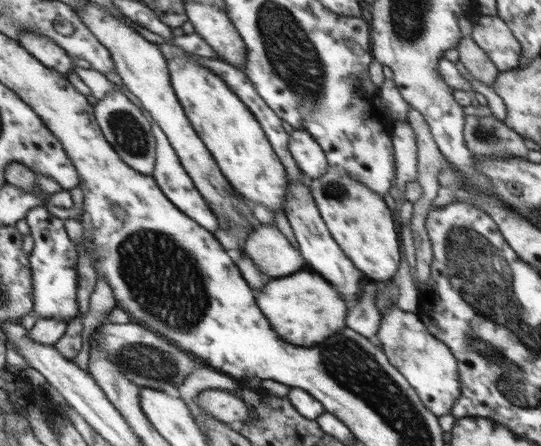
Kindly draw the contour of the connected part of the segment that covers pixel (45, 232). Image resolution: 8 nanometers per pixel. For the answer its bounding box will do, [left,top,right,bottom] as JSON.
[26,207,81,321]

